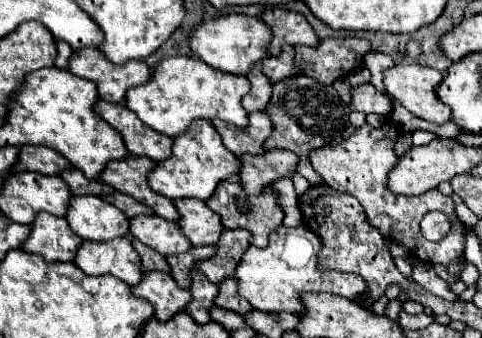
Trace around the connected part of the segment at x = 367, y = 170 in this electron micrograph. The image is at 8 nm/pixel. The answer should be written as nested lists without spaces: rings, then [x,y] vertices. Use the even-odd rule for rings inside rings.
[[[363,124],[361,128],[355,130],[355,134],[351,134],[341,144],[325,146],[323,150],[311,152],[311,164],[321,174],[325,184],[335,188],[337,192],[355,196],[361,202],[361,206],[365,208],[367,222],[373,228],[377,228],[387,240],[401,242],[407,248],[409,256],[421,260],[423,264],[429,264],[429,266],[441,264],[441,266],[449,268],[451,262],[463,258],[465,226],[461,224],[461,220],[455,214],[453,200],[449,196],[443,196],[437,190],[425,192],[419,196],[401,196],[401,194],[393,194],[389,190],[387,176],[393,170],[393,166],[399,162],[395,150],[393,150],[399,134],[401,134],[401,128],[397,124],[383,124],[381,128],[373,128],[371,124]],[[431,210],[439,210],[451,218],[451,230],[439,242],[427,242],[419,232],[421,218]]]

